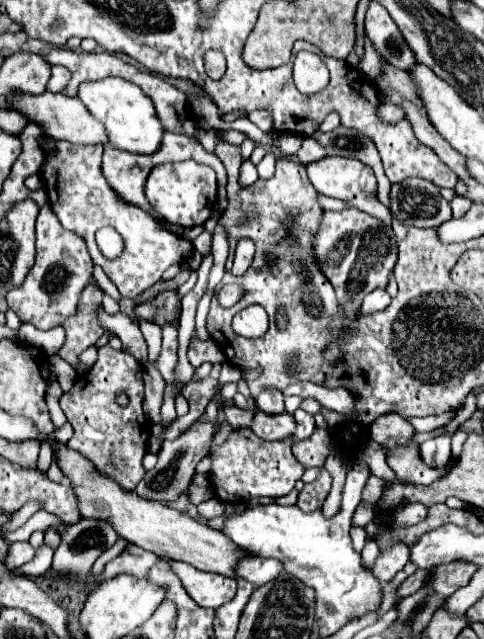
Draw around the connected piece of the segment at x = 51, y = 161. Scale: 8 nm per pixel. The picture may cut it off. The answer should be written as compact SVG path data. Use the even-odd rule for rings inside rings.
M42 136L40 140L52 140L56 144L54 156L46 156L42 164L44 186L50 196L54 214L58 216L60 224L66 230L72 230L74 234L86 240L92 262L102 266L108 278L116 284L120 296L124 298L140 296L144 290L148 290L152 284L160 280L166 268L170 268L172 264L182 264L186 262L188 256L192 256L194 246L190 240L184 240L180 234L166 230L162 224L152 220L148 212L134 208L130 204L120 204L120 200L112 196L112 188L108 188L108 182L100 172L102 146L80 146L46 136ZM102 226L112 226L124 240L124 252L114 260L104 258L94 242L94 234Z

